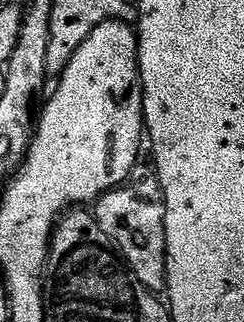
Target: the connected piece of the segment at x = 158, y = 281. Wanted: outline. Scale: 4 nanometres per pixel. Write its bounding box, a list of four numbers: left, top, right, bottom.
[95,186,165,293]

